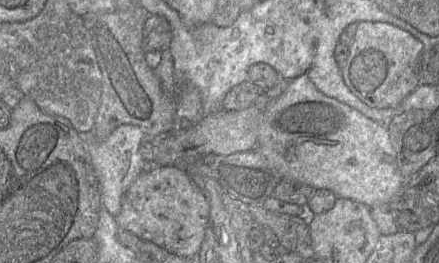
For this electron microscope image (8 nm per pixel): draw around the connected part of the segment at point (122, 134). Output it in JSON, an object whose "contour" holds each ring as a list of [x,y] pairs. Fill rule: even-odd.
{"contour":[[[133,124],[118,126],[106,140],[101,142],[95,140],[92,129],[86,136],[87,149],[100,183],[102,206],[113,216],[120,212],[122,197],[132,182],[151,166],[139,151],[140,143],[145,137],[149,135],[141,127]]]}

